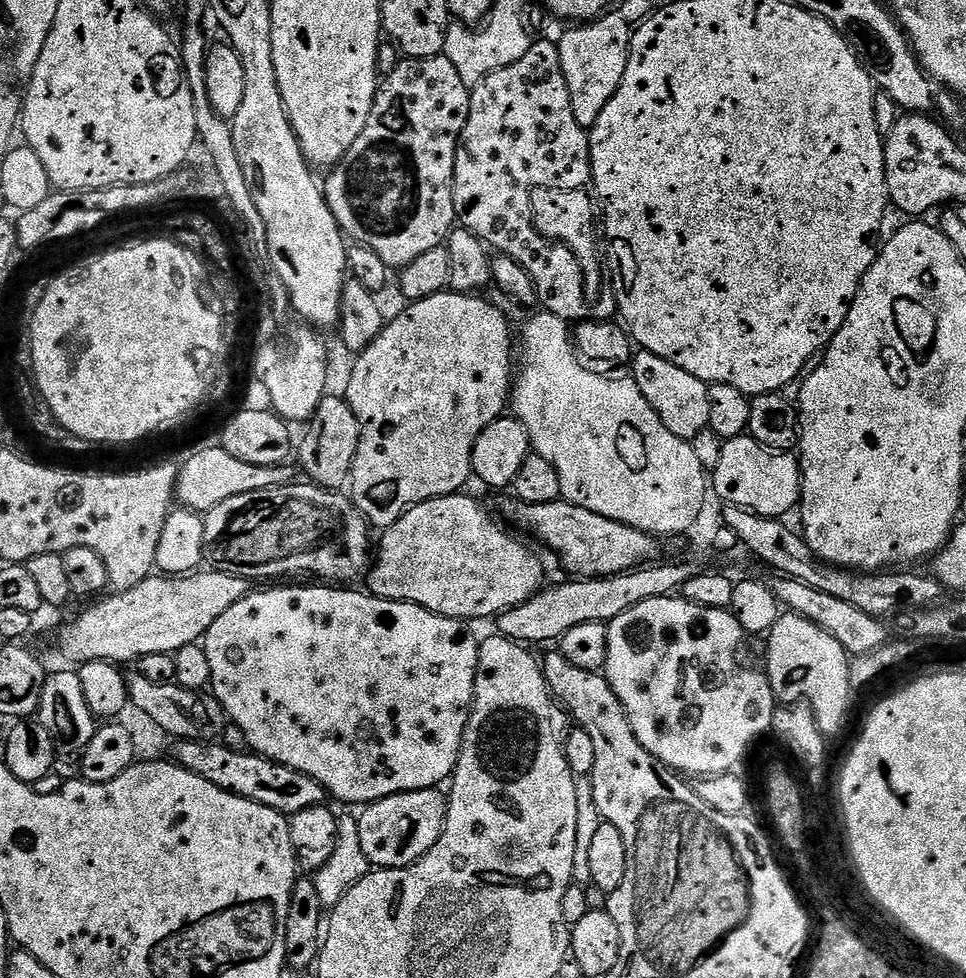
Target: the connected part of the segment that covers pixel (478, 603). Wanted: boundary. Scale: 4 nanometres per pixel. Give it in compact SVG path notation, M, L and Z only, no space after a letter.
M464 495L443 496L415 504L398 522L383 529L381 536L384 537L381 540L379 537L374 563L366 576L371 595L417 604L439 616L473 622L498 618L545 587L543 558L530 545L523 544L515 531L509 530L499 519L496 521L474 497Z

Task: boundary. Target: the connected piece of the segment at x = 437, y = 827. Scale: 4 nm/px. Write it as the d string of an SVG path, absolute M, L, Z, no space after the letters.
M435 788L418 790L417 792L403 792L394 794L390 798L375 800L359 813L360 837L362 838L362 854L366 854L369 865L381 868L405 868L416 863L428 853L430 846L438 842L438 838L444 829L448 802L443 791Z

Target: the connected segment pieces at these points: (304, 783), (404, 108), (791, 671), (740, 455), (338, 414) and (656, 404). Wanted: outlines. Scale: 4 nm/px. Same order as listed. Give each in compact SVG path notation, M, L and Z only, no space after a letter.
M176 740L173 745L171 763L190 770L190 774L198 774L198 778L206 778L206 782L214 782L214 786L238 798L258 802L258 806L270 806L270 810L278 810L289 818L298 811L325 803L324 787L314 782L314 778L298 770L290 770L290 766L282 766L278 762L267 760L251 750L234 753L220 742L206 740Z
M441 54L421 60L404 58L401 61L385 80L383 77L379 81L376 104L367 126L362 134L358 134L358 142L350 146L343 162L327 173L328 181L322 184L324 197L341 232L353 245L368 247L378 254L390 270L404 268L414 262L414 258L426 254L426 250L441 247L453 228L457 227L452 179L456 147L470 114L472 97L448 56Z
M781 614L778 622L774 622L769 630L766 643L766 675L777 701L784 706L801 702L807 704L816 716L821 734L827 738L838 735L848 720L848 707L851 706L854 695L848 669L850 657L842 642L838 642L834 634L826 634L822 626L814 626L814 622L806 618Z
M747 434L724 441L722 458L718 458L718 466L710 472L711 491L715 495L717 492L725 505L733 504L773 518L787 517L787 512L799 505L801 483L800 462L795 455L772 452Z
M325 395L320 399L320 405L312 419L307 421L307 428L308 433L298 440L300 464L308 475L305 477L319 488L343 489L352 475L354 454L358 454L360 441L360 423L354 410L350 410L347 399Z
M640 350L631 357L630 375L632 381L642 390L642 398L650 402L650 410L662 418L662 426L670 430L670 434L678 434L678 438L691 441L706 430L710 422L709 385L694 378L694 374L686 374L682 366L674 366L674 362L666 362L666 358L658 358L658 354Z

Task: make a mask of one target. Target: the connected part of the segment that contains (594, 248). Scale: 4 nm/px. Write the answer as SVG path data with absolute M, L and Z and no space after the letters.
M535 187L531 191L531 210L532 224L548 240L560 246L568 247L579 265L583 268L584 289L590 302L599 299L600 294L604 290L602 285L602 268L598 260L598 242L596 240L596 232L594 230L594 206L592 204L593 197L585 189L576 189L567 191L564 188L554 187Z

